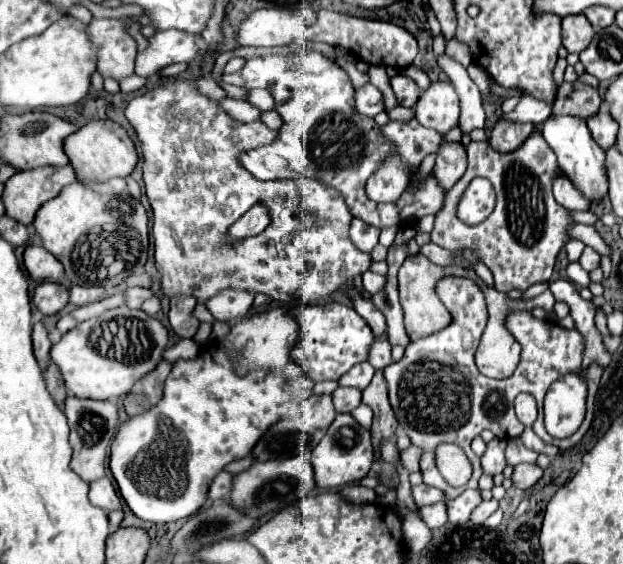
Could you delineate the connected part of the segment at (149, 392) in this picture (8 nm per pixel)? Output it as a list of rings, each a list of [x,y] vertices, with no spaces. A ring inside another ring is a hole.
[[[161,358],[161,362],[149,374],[145,374],[141,380],[135,382],[131,392],[123,398],[123,406],[129,416],[137,416],[161,400],[163,382],[169,370],[171,370],[171,364],[165,358]]]

